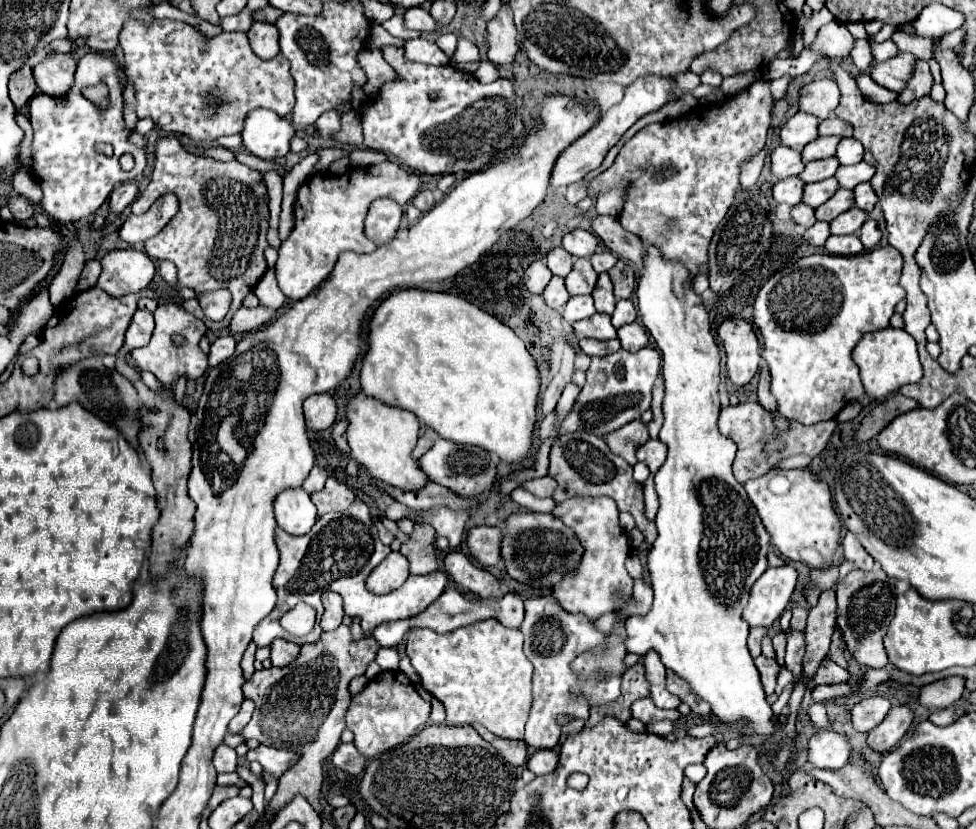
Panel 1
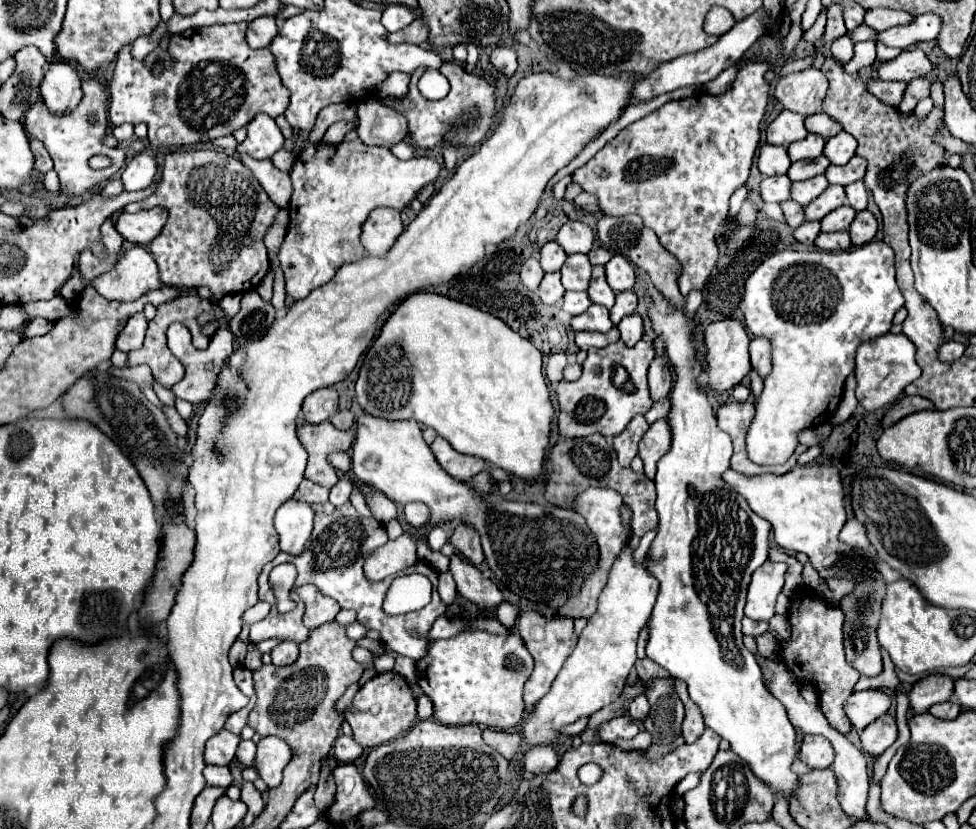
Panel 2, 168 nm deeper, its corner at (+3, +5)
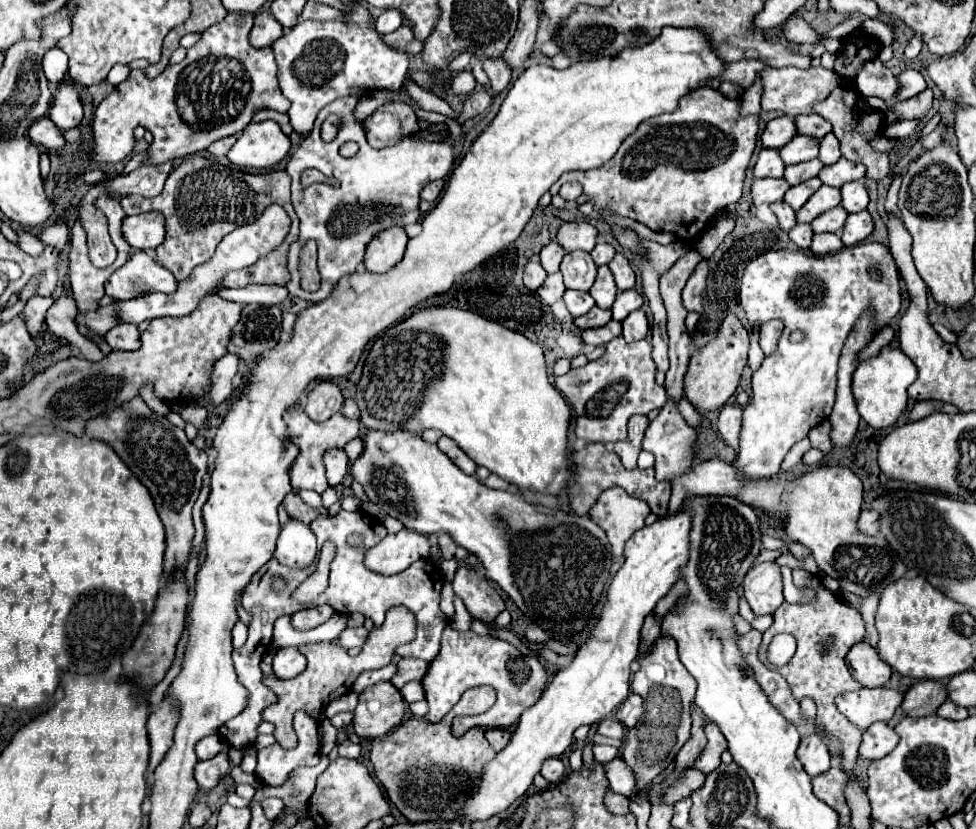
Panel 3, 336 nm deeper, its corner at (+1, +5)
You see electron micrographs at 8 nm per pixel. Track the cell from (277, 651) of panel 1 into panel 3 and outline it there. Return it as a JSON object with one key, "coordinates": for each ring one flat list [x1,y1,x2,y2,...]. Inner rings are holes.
{"coordinates":[[295,647,279,649,273,659,273,673,281,679,291,679,305,669,305,657]]}

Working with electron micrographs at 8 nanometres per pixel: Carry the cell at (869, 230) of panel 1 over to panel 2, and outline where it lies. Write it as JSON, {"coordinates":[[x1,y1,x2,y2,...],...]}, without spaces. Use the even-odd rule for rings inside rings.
{"coordinates":[[863,209,855,215,851,227,849,227,849,235,851,235,851,243,853,245,863,245,869,243,877,233,877,219,873,217,871,211]]}

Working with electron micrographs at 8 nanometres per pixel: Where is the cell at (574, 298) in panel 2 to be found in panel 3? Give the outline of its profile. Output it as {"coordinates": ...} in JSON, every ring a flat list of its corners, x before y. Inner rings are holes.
{"coordinates":[[565,291,563,301,573,317,585,315,595,305,593,297,589,293,581,293,581,291]]}

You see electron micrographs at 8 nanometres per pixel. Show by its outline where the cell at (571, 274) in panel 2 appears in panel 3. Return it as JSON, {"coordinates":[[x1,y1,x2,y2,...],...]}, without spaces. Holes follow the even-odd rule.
{"coordinates":[[571,251,561,261,561,273,567,289,589,291,597,275,597,265,587,251]]}

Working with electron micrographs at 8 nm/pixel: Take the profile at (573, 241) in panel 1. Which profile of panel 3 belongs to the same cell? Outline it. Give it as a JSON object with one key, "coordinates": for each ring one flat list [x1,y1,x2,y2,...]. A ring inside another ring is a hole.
{"coordinates":[[587,221,581,223,563,223,557,231,557,241,563,245,565,251,591,251,595,247,597,229]]}

